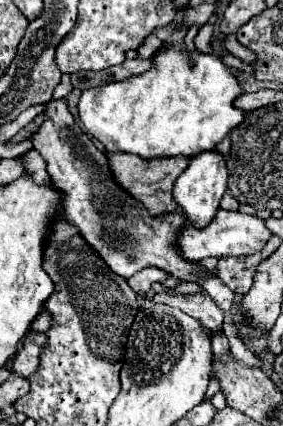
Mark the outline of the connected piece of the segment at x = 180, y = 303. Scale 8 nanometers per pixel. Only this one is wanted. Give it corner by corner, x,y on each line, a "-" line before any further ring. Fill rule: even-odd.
206,292
196,294
184,294
184,296
170,296
164,293
157,293
152,299
156,304
166,304
174,308
180,308
182,312
190,314
192,318
200,320
204,328
210,328
210,332
222,330
224,312
214,304
214,300

